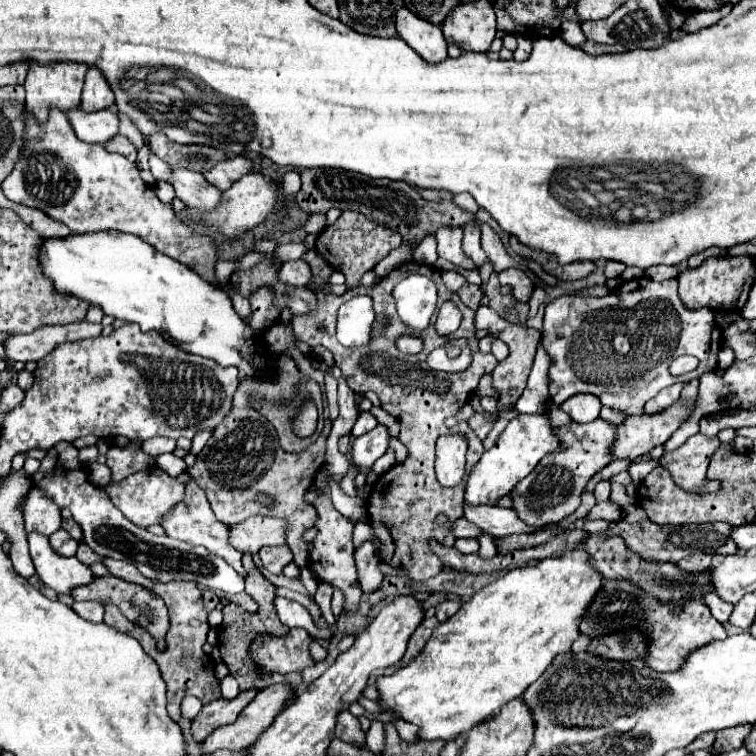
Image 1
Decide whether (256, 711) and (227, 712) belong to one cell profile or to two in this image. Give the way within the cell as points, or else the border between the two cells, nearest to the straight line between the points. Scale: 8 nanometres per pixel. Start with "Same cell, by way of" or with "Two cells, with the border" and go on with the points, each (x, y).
Two cells, with the border (201, 743), (213, 730), (236, 722), (239, 714), (245, 709), (245, 706), (249, 705), (249, 702), (253, 701), (258, 691)

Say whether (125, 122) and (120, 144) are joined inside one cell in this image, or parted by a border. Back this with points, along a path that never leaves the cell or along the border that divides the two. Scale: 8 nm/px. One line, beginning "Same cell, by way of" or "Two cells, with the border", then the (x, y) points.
Two cells, with the border (118, 133), (122, 136), (126, 136), (126, 138), (128, 138), (128, 140), (130, 140), (130, 142), (134, 144), (138, 152)

